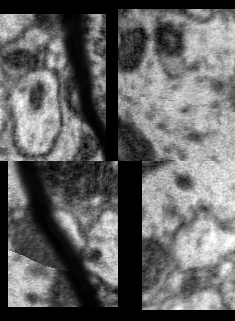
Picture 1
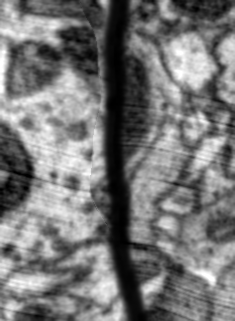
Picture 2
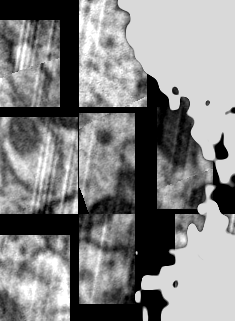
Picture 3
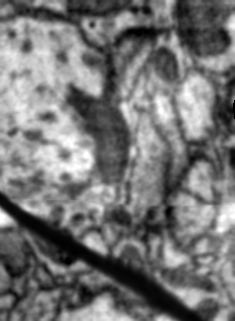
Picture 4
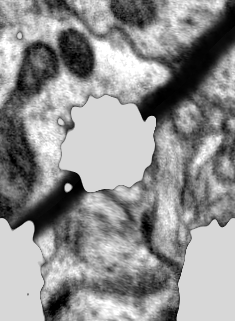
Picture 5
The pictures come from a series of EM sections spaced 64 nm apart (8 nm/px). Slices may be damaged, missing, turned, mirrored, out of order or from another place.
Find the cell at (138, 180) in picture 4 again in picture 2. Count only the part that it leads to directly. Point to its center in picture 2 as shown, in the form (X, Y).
(156, 175)

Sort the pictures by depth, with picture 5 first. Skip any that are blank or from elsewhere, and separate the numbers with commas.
5, 2, 1, 3, 4

